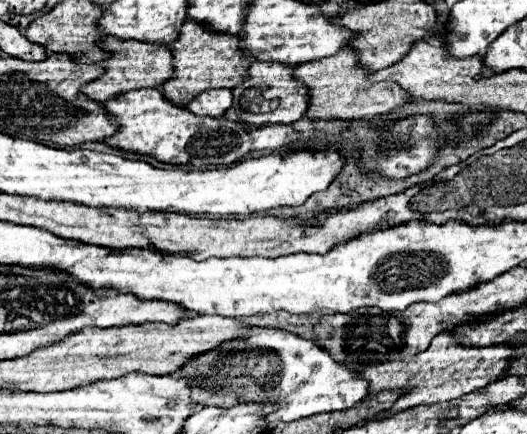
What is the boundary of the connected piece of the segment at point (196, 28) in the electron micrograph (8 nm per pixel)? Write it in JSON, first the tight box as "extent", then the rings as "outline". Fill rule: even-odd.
{"extent":[160,20,252,106],"outline":[[[186,20],[178,32],[178,38],[168,46],[174,56],[174,74],[168,82],[160,86],[164,98],[176,106],[186,106],[196,98],[196,94],[212,88],[234,88],[244,82],[244,70],[252,64],[250,58],[244,58],[238,48],[238,36],[218,34],[202,24]]]}

